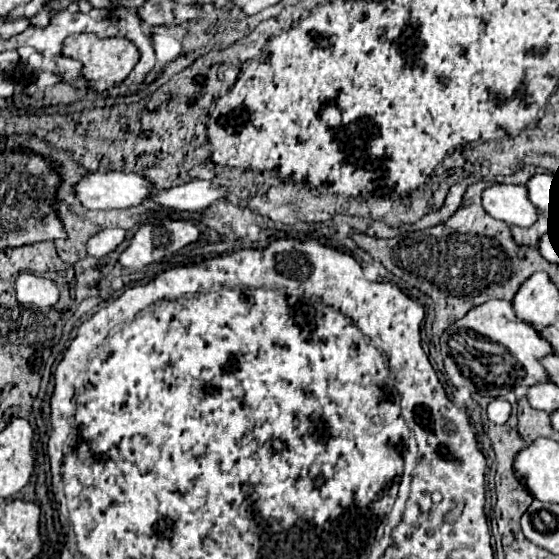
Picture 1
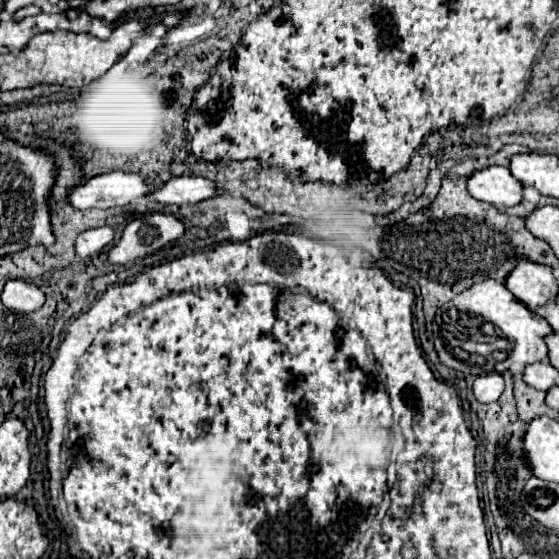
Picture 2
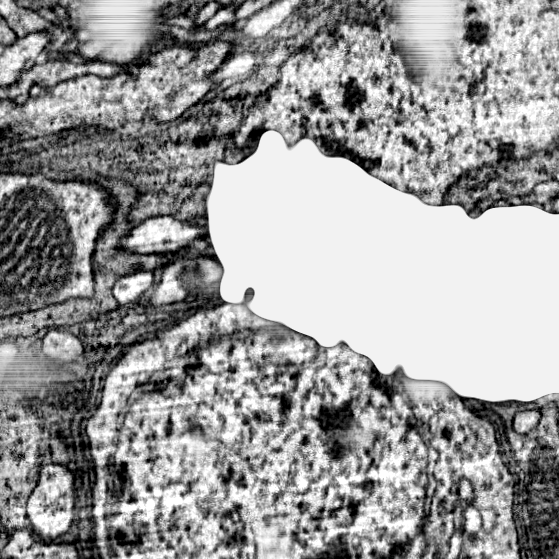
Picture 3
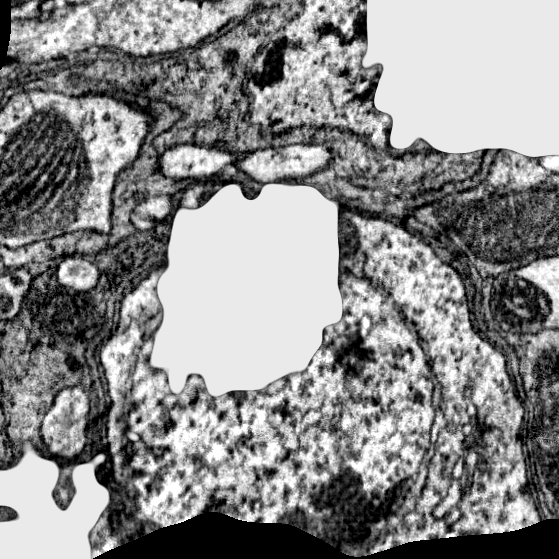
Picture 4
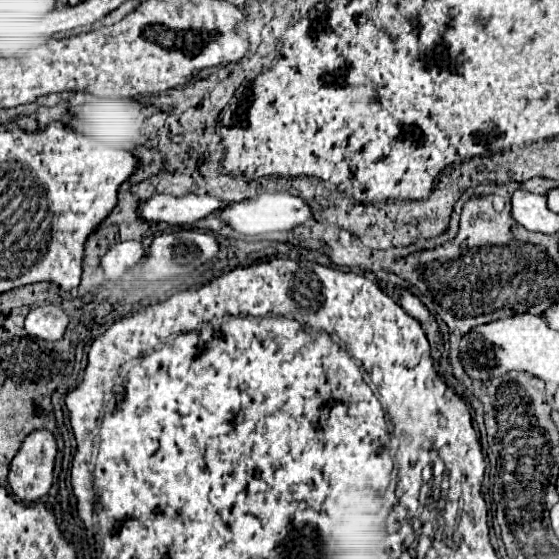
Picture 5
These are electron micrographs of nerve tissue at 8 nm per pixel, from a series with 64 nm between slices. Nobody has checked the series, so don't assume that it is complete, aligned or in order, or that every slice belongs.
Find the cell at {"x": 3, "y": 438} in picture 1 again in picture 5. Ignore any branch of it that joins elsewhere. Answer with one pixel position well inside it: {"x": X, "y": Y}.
{"x": 31, "y": 476}

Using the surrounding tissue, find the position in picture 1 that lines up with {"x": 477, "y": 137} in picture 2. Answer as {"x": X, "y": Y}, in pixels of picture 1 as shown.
{"x": 502, "y": 158}

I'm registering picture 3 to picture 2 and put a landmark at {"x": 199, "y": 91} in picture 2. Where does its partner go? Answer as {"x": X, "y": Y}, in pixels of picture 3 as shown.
{"x": 230, "y": 133}

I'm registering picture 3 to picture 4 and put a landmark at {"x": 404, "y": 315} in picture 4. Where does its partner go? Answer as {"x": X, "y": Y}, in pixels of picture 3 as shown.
{"x": 393, "y": 385}

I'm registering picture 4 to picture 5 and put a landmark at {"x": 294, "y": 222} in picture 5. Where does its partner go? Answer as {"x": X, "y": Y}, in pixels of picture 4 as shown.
{"x": 329, "y": 173}

